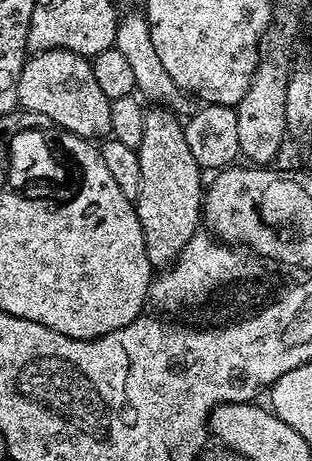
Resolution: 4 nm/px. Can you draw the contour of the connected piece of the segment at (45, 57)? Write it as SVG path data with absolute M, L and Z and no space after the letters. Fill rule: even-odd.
M65 49L32 54L21 69L17 85L19 107L49 117L60 132L102 141L111 134L111 100L101 93L91 68L92 60ZM61 129L61 130L60 130Z

